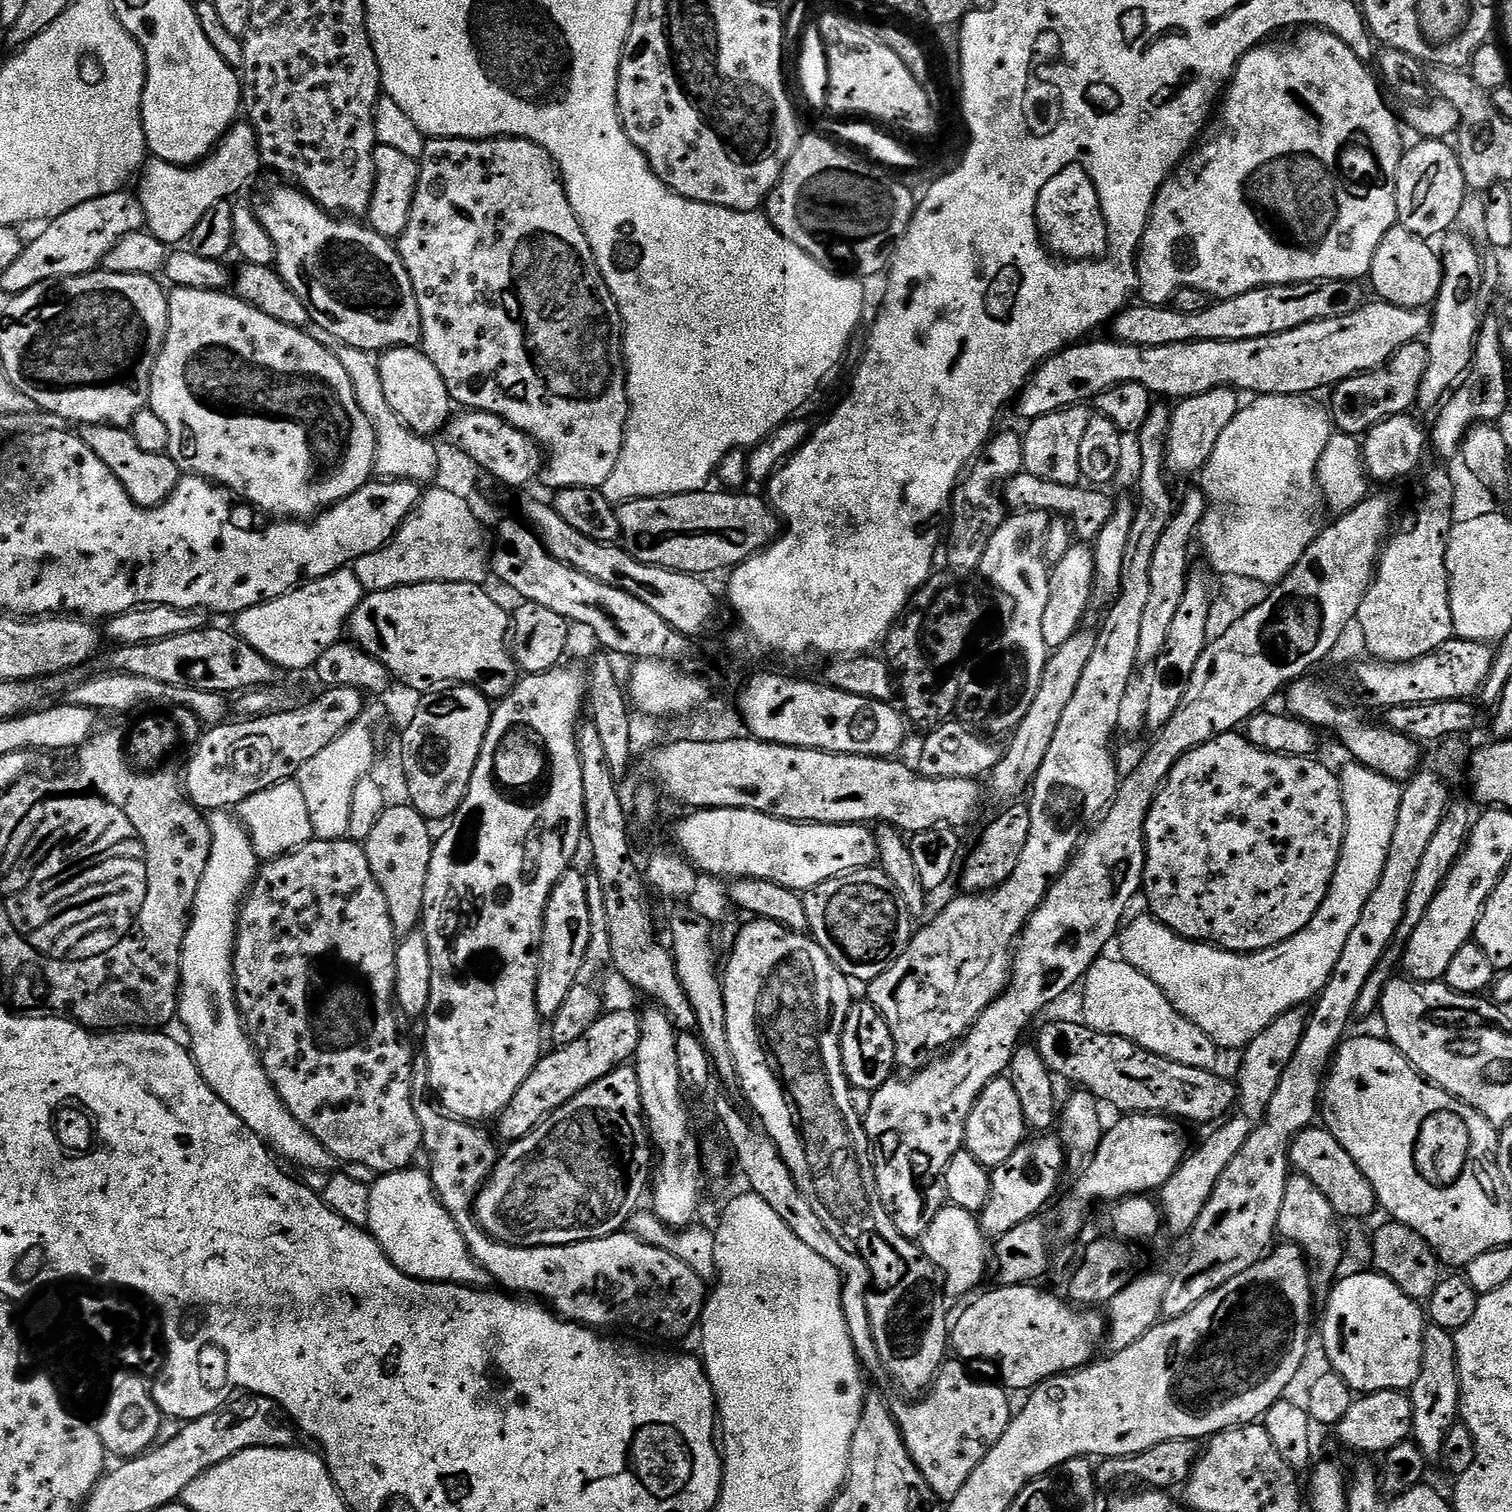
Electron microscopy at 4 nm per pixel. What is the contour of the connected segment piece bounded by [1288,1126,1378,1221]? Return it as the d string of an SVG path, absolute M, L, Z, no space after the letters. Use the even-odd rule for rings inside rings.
M1327 1126L1316 1127L1304 1128L1292 1139L1292 1147L1288 1150L1289 1165L1299 1175L1310 1178L1314 1182L1314 1186L1318 1186L1318 1190L1322 1190L1322 1194L1326 1194L1326 1199L1329 1200L1330 1206L1334 1206L1337 1217L1343 1218L1345 1221L1347 1221L1346 1219L1360 1220L1363 1216L1370 1215L1372 1211L1377 1211L1374 1186L1370 1186L1366 1174L1362 1174L1362 1170L1358 1170L1354 1158L1350 1158L1350 1154L1346 1154L1342 1142L1338 1142L1338 1138L1334 1138L1334 1134L1330 1134Z

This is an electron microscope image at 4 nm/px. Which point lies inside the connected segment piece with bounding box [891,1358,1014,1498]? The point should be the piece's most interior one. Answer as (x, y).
(949, 1429)

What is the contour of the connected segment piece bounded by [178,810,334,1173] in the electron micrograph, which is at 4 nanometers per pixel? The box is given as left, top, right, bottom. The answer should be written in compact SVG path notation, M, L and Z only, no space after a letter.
M221 810L213 812L207 817L208 825L212 831L212 845L210 846L210 858L206 862L206 874L202 874L202 882L198 886L198 894L195 902L192 903L192 910L188 922L188 929L184 935L184 945L180 951L180 995L178 997L178 1020L184 1023L184 1028L188 1031L188 1036L192 1039L190 1051L192 1061L198 1066L202 1078L258 1134L260 1139L268 1145L269 1149L277 1157L289 1160L292 1164L297 1164L300 1170L312 1169L327 1173L330 1166L333 1167L332 1155L286 1110L282 1098L274 1090L266 1070L262 1066L260 1056L256 1053L256 1048L252 1045L248 1031L244 1029L244 1024L240 1021L240 1011L236 1009L236 991L232 981L232 952L236 949L236 918L238 909L248 895L248 889L252 887L252 881L256 878L258 871L258 861L256 851L252 845L252 839L248 836L244 825L231 811Z

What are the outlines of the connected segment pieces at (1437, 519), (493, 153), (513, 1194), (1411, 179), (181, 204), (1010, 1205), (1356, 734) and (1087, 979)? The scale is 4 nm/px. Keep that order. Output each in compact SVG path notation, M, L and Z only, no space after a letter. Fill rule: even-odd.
M1436 468L1428 476L1428 493L1417 506L1417 516L1408 520L1409 528L1397 531L1385 543L1376 566L1376 576L1372 579L1366 598L1358 610L1356 620L1366 634L1368 656L1386 661L1417 660L1453 639L1452 615L1450 614L1450 594L1448 593L1448 571L1444 565L1448 535L1453 526L1451 475Z
M517 136L497 138L495 140L446 140L443 138L432 138L425 143L424 152L418 157L420 173L416 183L416 193L412 199L410 218L406 222L406 230L398 237L398 251L404 268L410 274L410 282L414 286L414 294L420 311L420 343L419 347L430 358L434 364L434 370L438 372L446 382L446 390L449 396L461 409L475 410L478 412L489 412L500 416L506 422L510 422L518 430L522 430L527 436L532 437L541 449L546 453L546 467L542 472L544 484L551 490L562 488L598 488L603 489L606 478L614 474L614 466L618 466L618 458L622 454L622 442L624 441L624 428L628 424L628 373L624 367L624 353L622 351L622 325L620 322L620 311L602 278L602 274L596 265L596 259L592 253L590 242L574 214L574 210L568 201L568 195L564 193L564 181L560 179L559 171L552 162L552 156L542 146L538 146L529 140L523 140Z
M621 1066L614 1069L606 1078L598 1078L586 1090L582 1090L570 1102L566 1102L558 1110L554 1110L530 1134L521 1140L513 1140L503 1149L502 1155L497 1159L496 1167L488 1174L488 1179L483 1181L482 1187L476 1193L474 1201L474 1215L480 1224L481 1230L495 1240L504 1244L511 1244L513 1248L545 1248L546 1246L562 1246L563 1244L577 1244L583 1240L597 1240L603 1236L613 1236L621 1231L631 1221L632 1213L641 1207L640 1199L644 1196L650 1184L650 1169L654 1164L654 1148L650 1143L648 1127L645 1124L642 1098L639 1094L638 1078L632 1066Z
M1421 139L1400 158L1396 175L1396 219L1399 227L1421 238L1443 237L1464 208L1464 195L1470 189L1462 174L1460 157L1451 143Z
M247 122L234 123L201 163L181 166L160 159L149 159L142 169L142 203L147 231L166 246L183 245L180 243L195 233L204 216L223 205L220 204L223 200L238 195L262 172L262 167L256 131Z
M1036 1134L1025 1139L1006 1162L991 1169L988 1204L978 1216L985 1237L1001 1236L1014 1230L1014 1226L1039 1217L1060 1184L1060 1175L1065 1175L1065 1172L1066 1157L1059 1135Z
M1316 675L1301 676L1299 680L1294 680L1288 685L1286 689L1287 711L1297 716L1298 719L1306 721L1307 724L1311 724L1317 730L1326 728L1330 732L1336 732L1337 738L1344 743L1345 750L1352 755L1349 757L1355 763L1397 782L1411 780L1422 764L1421 745L1417 741L1398 734L1393 728L1383 723L1371 724L1364 717L1363 710L1365 709L1356 708L1357 701L1351 695L1348 697L1338 685L1331 684L1330 681L1323 680L1322 677Z
M1105 954L1095 960L1082 981L1084 988L1084 1016L1082 1023L1087 1028L1098 1030L1102 1034L1114 1034L1118 1038L1126 1038L1142 1050L1150 1050L1150 1054L1158 1054L1162 1058L1170 1058L1170 1062L1182 1062L1182 1066L1198 1066L1198 1070L1217 1071L1221 1066L1221 1049L1190 1018L1178 1014L1174 1006L1170 1006L1170 998L1142 974L1142 970L1134 970L1115 955Z

